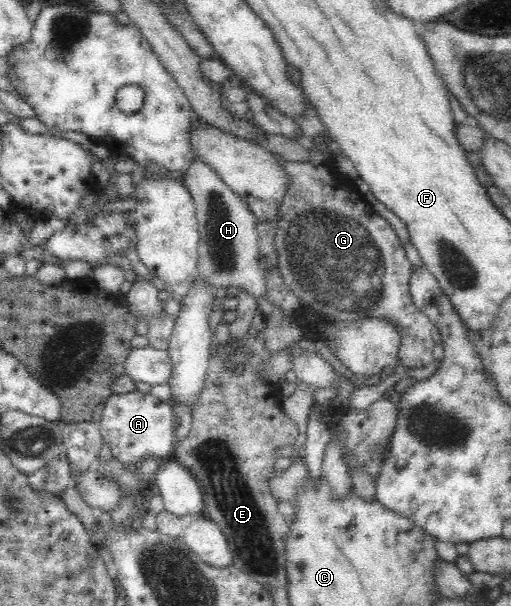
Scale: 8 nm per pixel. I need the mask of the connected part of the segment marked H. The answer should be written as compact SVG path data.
M195 156L190 168L184 173L183 181L195 203L195 216L199 229L197 275L201 278L201 282L214 289L230 288L230 286L243 288L248 294L254 296L256 301L259 298L266 298L266 281L264 281L266 277L262 275L264 262L259 253L257 222L246 200L239 198L218 172L214 172L210 166Z

